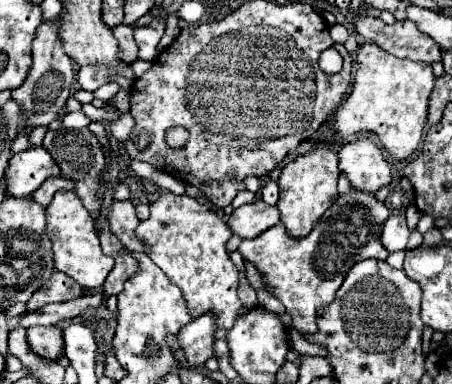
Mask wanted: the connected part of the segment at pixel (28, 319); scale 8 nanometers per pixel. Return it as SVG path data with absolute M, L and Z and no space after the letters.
M90 293L84 295L80 299L68 301L68 303L60 303L60 305L46 305L42 311L36 313L24 313L20 317L20 325L22 327L32 327L32 325L54 325L72 317L78 317L84 309L88 307L100 307L102 303L102 293Z

